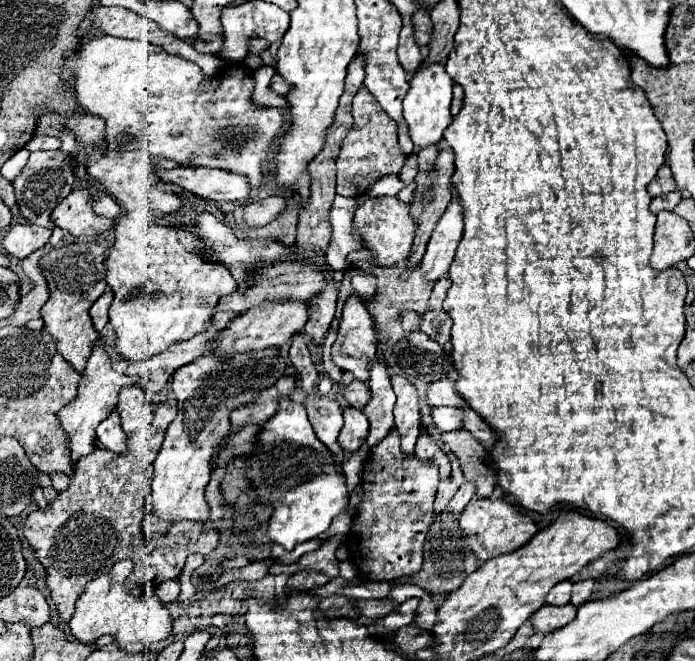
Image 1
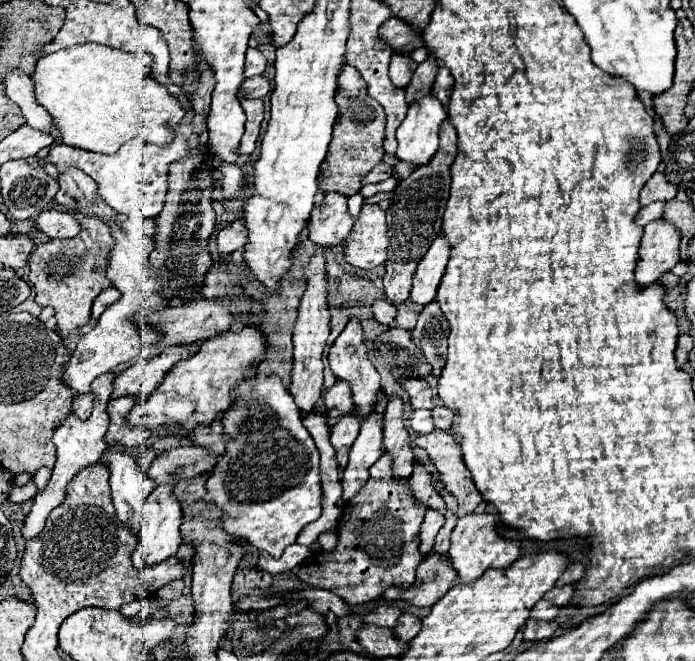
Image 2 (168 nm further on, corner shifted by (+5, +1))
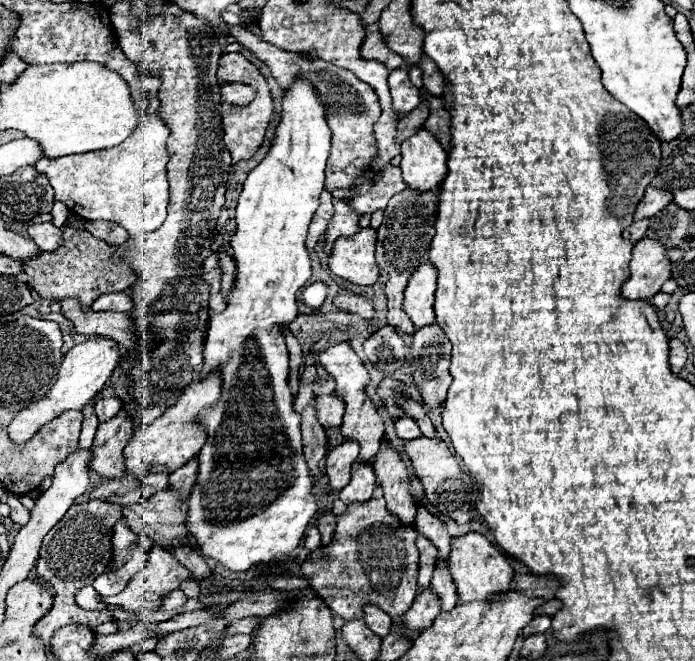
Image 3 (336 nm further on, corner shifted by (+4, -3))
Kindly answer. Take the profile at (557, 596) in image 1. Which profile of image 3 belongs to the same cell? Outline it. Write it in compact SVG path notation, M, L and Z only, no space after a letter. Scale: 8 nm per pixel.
M534 616L532 622L524 628L524 636L536 634L536 632L546 632L550 628L550 616Z

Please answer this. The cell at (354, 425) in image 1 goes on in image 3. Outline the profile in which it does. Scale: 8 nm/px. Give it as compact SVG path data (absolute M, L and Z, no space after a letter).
M344 440L328 452L326 474L330 478L332 490L342 490L350 482L350 468L358 458L358 450L360 446L356 444L356 440Z

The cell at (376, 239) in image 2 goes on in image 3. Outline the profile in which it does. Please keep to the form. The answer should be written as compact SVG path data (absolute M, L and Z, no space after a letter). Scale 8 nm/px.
M362 228L358 234L348 238L338 238L328 266L332 274L346 278L358 286L372 286L378 278L378 264L374 260L376 250L376 230Z

